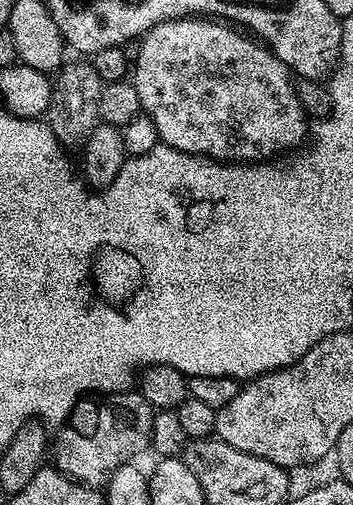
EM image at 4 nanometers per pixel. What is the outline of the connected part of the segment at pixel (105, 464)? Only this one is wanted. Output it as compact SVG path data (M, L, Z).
M136 390L122 391L118 394L109 395L98 410L98 423L94 426L91 434L85 434L82 430L66 430L62 428L57 431L58 439L52 442L52 462L61 472L74 481L82 483L84 486L101 487L109 481L112 472L116 469L133 463L145 449L151 445L152 426L156 412L152 406L144 400L142 394Z

